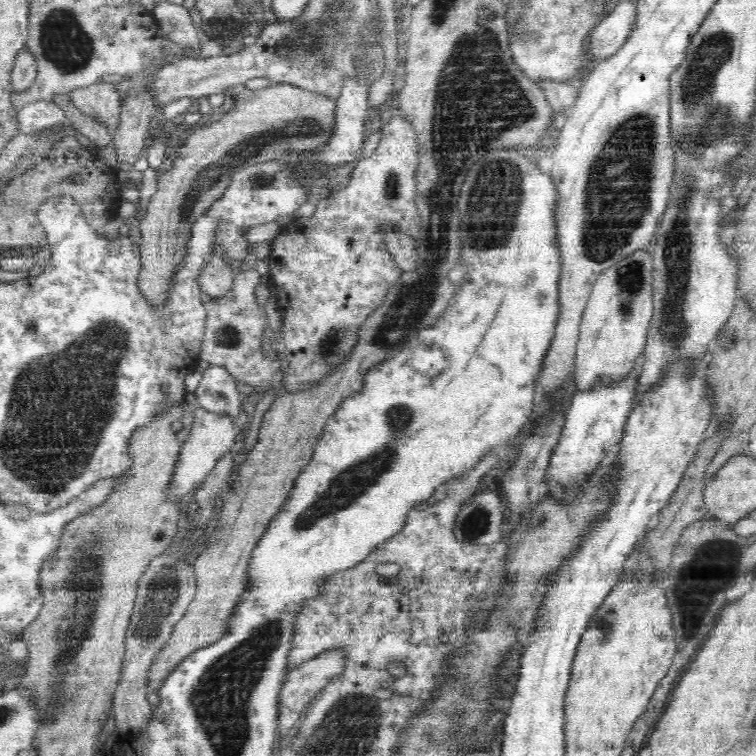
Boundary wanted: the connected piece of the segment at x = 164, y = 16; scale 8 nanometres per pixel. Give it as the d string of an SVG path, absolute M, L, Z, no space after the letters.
M162 2L160 6L156 6L151 20L158 22L163 34L170 35L176 42L188 45L188 49L196 49L198 53L194 54L193 58L198 58L202 44L185 7Z

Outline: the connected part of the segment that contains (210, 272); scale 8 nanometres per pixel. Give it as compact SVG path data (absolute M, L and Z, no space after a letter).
M214 255L198 278L205 297L211 298L226 294L226 291L230 290L236 269L237 266L225 257Z

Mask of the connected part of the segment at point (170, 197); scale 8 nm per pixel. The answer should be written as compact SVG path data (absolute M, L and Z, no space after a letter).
M271 84L267 88L250 91L240 87L235 92L235 101L220 120L208 122L195 130L189 130L173 151L176 156L174 164L158 175L156 192L146 204L146 212L142 220L137 222L141 235L142 274L140 274L140 290L152 303L163 301L167 289L167 280L171 270L183 255L183 246L190 235L192 222L223 191L229 181L229 174L244 163L259 163L266 160L279 159L287 155L295 155L300 151L318 148L326 142L334 116L334 100L328 100L315 93L286 85Z

